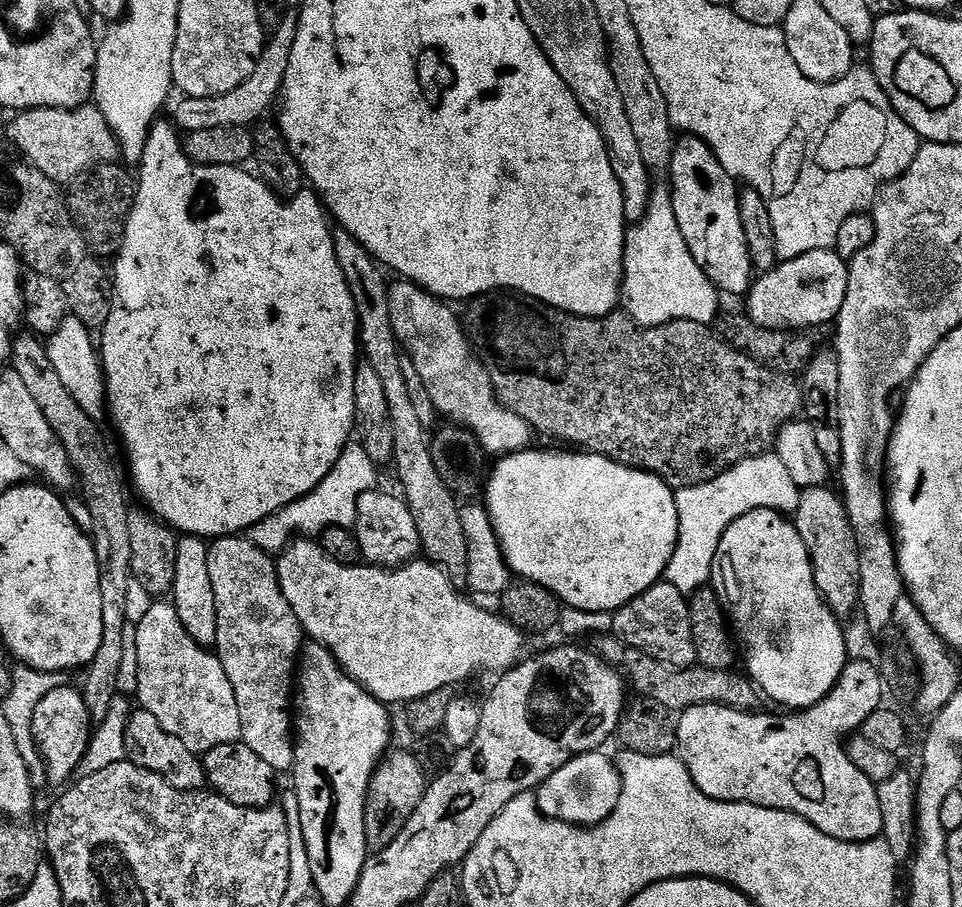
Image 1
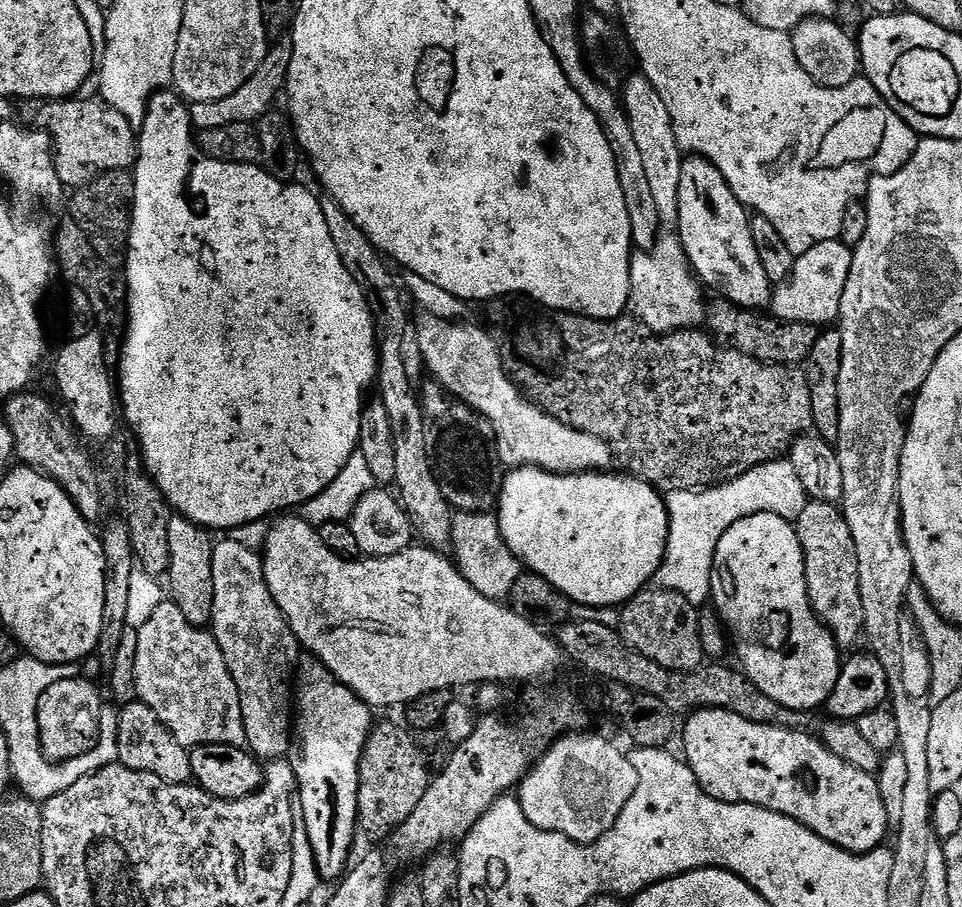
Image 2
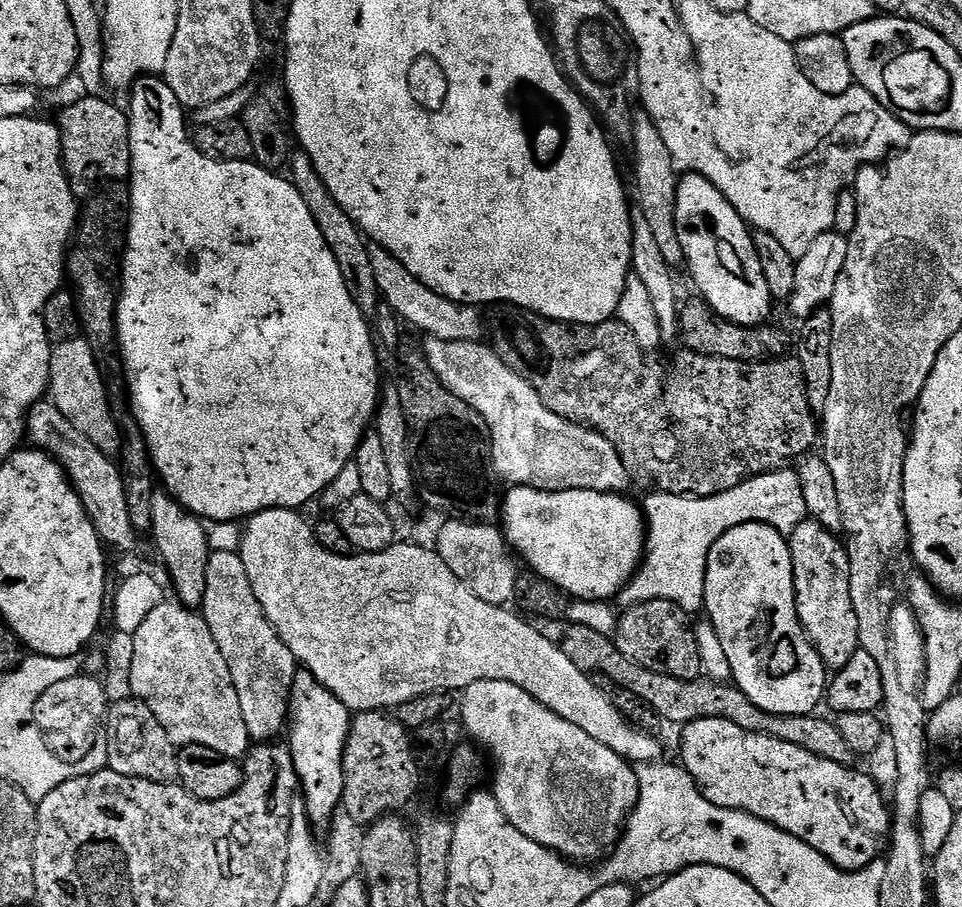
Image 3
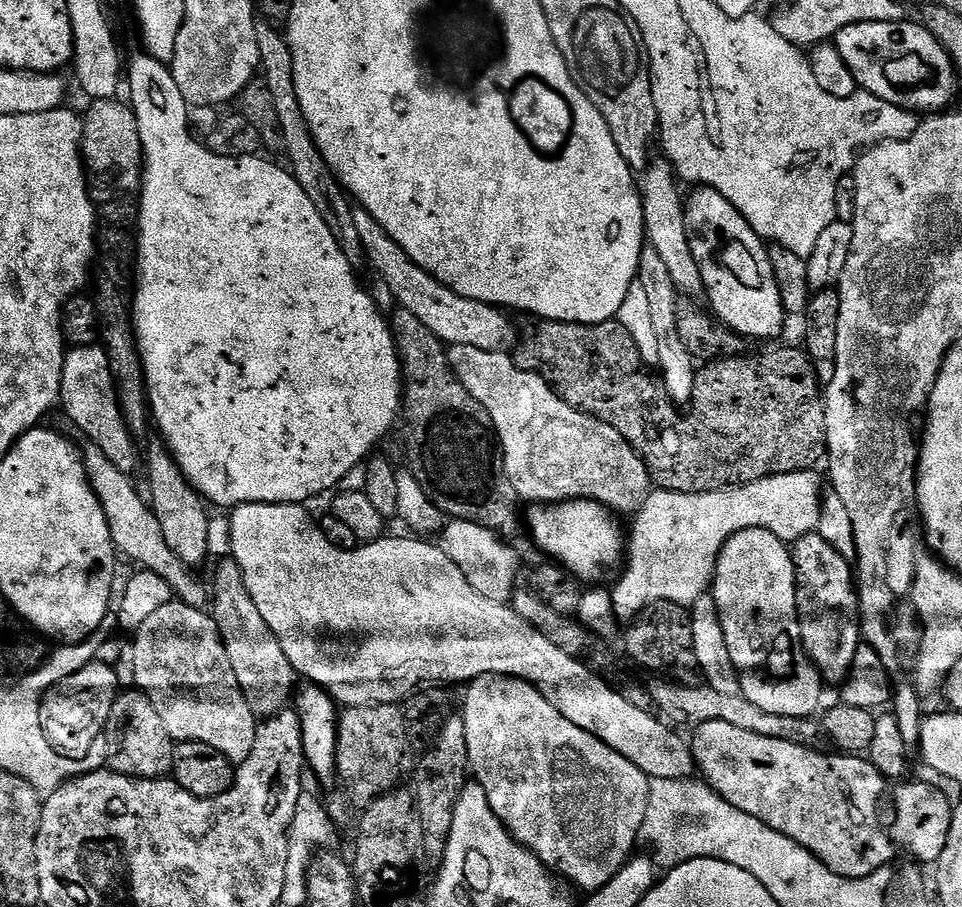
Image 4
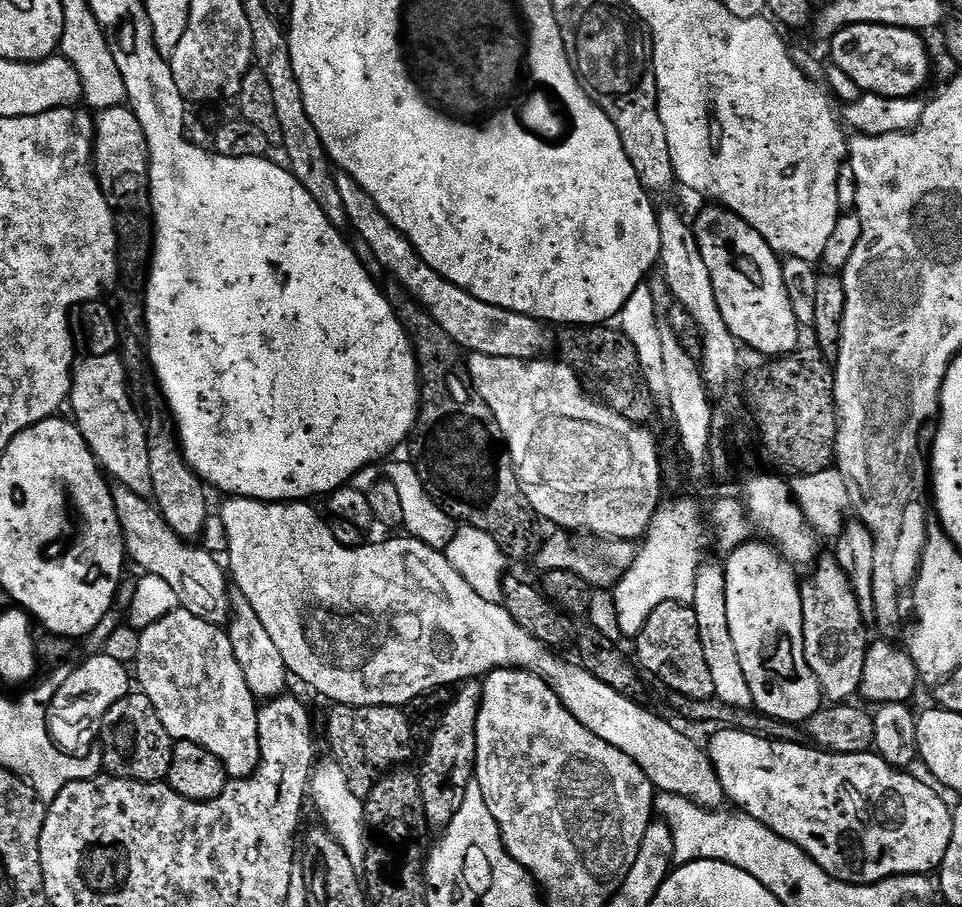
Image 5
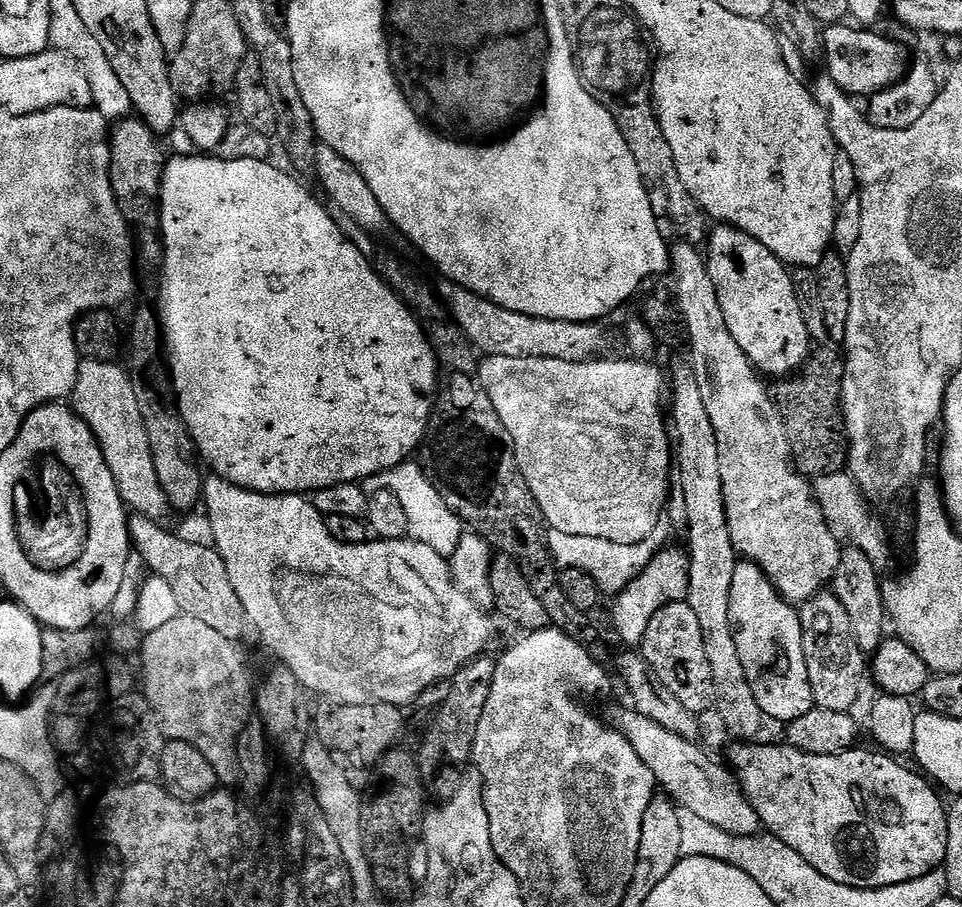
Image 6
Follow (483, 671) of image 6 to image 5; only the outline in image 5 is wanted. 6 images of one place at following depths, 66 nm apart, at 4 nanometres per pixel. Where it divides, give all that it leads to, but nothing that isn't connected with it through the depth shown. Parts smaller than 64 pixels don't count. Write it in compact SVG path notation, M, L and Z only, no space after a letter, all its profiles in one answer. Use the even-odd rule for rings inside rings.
M465 680L463 684L455 689L456 697L448 704L448 709L440 716L432 737L428 740L428 749L424 752L424 761L418 767L420 778L420 789L422 790L422 806L428 819L429 829L443 830L448 823L458 814L459 808L463 805L462 798L466 798L466 786L473 783L476 774L476 722L482 694L484 693L481 681Z

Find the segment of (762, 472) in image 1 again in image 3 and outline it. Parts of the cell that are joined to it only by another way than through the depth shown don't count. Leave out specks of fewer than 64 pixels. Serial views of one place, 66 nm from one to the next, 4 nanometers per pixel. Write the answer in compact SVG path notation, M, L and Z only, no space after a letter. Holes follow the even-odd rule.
M777 470L761 476L751 476L738 486L713 496L675 496L669 492L652 492L648 501L643 501L642 511L646 517L646 551L636 575L631 582L620 591L618 600L621 605L631 606L650 600L669 600L689 614L699 613L704 607L704 591L706 590L706 566L710 558L710 550L726 530L739 524L758 522L777 528L779 532L790 534L808 516L806 498L802 494L800 477L795 471Z

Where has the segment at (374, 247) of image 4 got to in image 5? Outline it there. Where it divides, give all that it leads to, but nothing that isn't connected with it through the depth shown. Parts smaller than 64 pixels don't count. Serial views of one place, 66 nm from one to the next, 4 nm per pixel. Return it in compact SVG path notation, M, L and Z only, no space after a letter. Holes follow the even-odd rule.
M336 176L338 194L342 196L342 206L348 215L351 231L356 231L364 239L372 256L392 275L391 279L407 290L425 310L450 334L452 341L465 353L490 354L490 358L514 358L515 360L535 360L548 344L548 336L544 333L545 325L533 316L518 314L510 310L502 310L502 306L490 306L490 302L482 302L474 298L474 294L466 294L454 282L446 282L442 274L430 270L426 262L414 250L412 243L392 225L375 202L349 176Z

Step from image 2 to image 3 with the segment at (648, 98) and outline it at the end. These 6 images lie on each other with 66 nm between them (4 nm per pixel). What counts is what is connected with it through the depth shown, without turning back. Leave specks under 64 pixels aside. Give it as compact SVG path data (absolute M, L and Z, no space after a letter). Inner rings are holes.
M640 110L633 115L632 118L632 134L630 137L632 143L632 152L636 155L636 192L634 188L634 196L638 199L638 207L642 210L642 214L646 218L646 222L651 226L654 238L658 241L658 246L662 250L662 258L666 258L666 262L673 266L683 265L684 250L682 242L678 238L678 230L676 229L676 185L678 183L678 169L674 158L670 154L670 149L666 147L666 142L662 142L662 134L658 130L658 126L648 117L647 112Z

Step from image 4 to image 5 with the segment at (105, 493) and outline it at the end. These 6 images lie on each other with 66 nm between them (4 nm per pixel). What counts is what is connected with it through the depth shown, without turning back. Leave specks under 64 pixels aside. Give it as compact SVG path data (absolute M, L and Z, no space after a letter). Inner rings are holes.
M119 486L112 488L112 497L116 503L118 522L124 535L124 551L127 559L131 563L133 560L141 568L139 570L141 573L154 578L163 578L174 589L174 594L178 594L181 608L185 608L187 612L206 622L217 626L223 625L230 615L230 580L226 575L225 565L221 561L220 565L216 561L219 559L202 546L197 546L195 543L183 540L182 537L174 534L174 530L170 530L170 526L166 526L162 514L156 509L155 503L151 499L134 494Z

